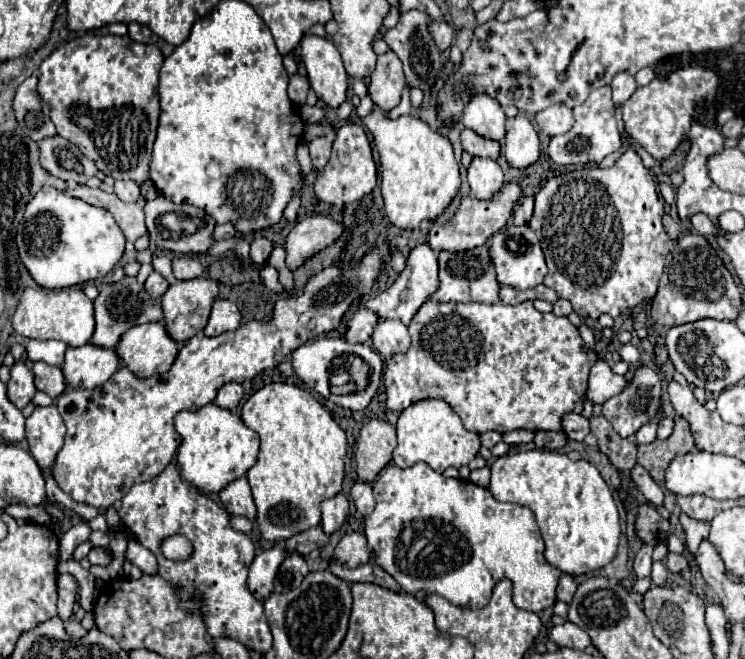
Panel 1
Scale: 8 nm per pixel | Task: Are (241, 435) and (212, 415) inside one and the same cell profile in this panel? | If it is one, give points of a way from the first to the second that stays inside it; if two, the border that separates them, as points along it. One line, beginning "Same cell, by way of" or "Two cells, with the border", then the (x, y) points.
Same cell, by way of (242, 433)

